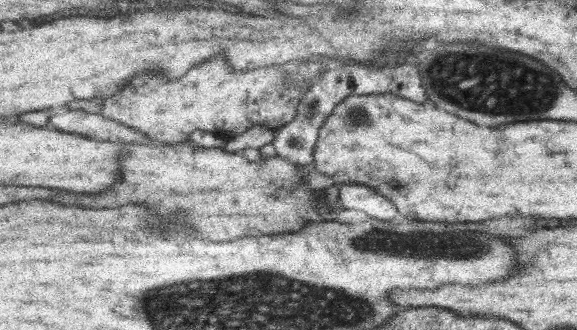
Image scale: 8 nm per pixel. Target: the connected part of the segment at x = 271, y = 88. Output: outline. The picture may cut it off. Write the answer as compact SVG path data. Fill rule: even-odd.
M219 53L210 60L213 62L205 62L177 80L165 79L162 72L161 74L141 74L141 78L135 78L133 82L128 82L123 91L119 91L113 96L91 100L77 99L67 104L65 108L102 114L125 126L144 132L153 140L176 145L189 141L196 130L212 132L226 140L243 134L247 128L255 125L265 125L273 130L278 130L281 125L291 122L297 116L298 106L307 92L311 92L313 82L310 80L306 80L302 86L288 82L286 77L288 72L285 70L285 66L289 65L273 65L273 70L267 70L266 66L259 70L253 69L253 72L235 72L229 66L223 66L223 60L226 60L224 53Z

